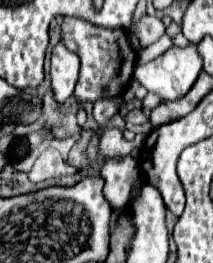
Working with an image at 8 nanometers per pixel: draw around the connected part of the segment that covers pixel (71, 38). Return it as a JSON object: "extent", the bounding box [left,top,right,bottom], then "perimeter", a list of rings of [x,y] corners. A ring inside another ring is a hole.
{"extent":[62,17,136,103],"perimeter":[[[66,17],[62,31],[66,31],[66,47],[80,57],[80,79],[74,89],[76,103],[118,97],[126,91],[136,67],[136,51],[132,49],[130,35],[120,29],[102,29],[76,17]]]}

